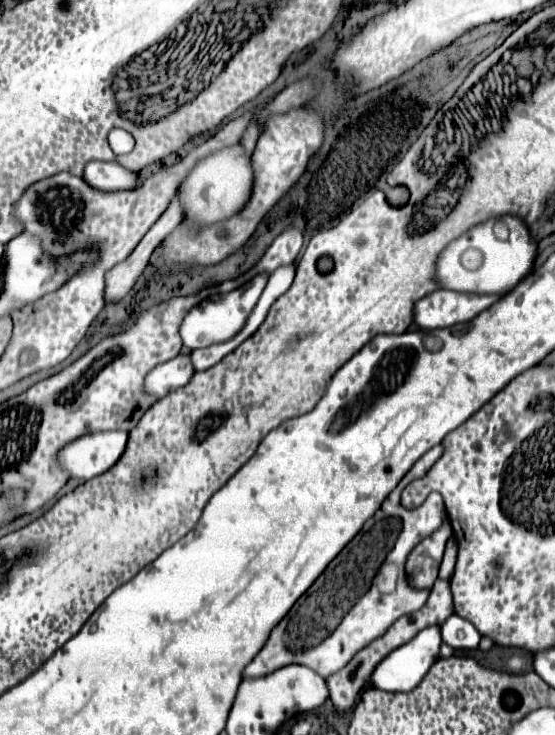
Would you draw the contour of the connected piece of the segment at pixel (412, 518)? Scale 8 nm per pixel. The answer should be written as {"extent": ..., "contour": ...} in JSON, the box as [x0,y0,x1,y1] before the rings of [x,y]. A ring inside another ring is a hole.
{"extent":[243,445,445,677],"contour":[[[437,445],[429,449],[421,459],[417,459],[417,463],[405,475],[405,479],[401,479],[401,483],[389,493],[379,511],[363,525],[359,535],[347,545],[347,549],[343,549],[341,555],[337,555],[329,563],[329,567],[309,587],[309,591],[301,595],[301,599],[293,605],[285,621],[281,621],[271,631],[267,645],[247,665],[243,677],[261,677],[291,663],[307,665],[321,677],[329,677],[343,669],[357,651],[361,651],[373,639],[381,637],[387,631],[387,627],[391,627],[401,615],[413,613],[425,605],[431,589],[415,589],[409,583],[409,577],[405,573],[405,559],[409,557],[409,551],[413,551],[413,547],[421,543],[421,539],[433,535],[433,531],[441,527],[445,505],[441,495],[437,497],[437,493],[429,493],[421,507],[405,509],[399,505],[399,497],[403,487],[409,485],[409,481],[427,475],[427,471],[441,457],[441,453],[443,447]],[[387,559],[403,567],[403,573],[399,575],[397,589],[389,595],[383,595],[377,591],[373,579],[381,563]]]}

